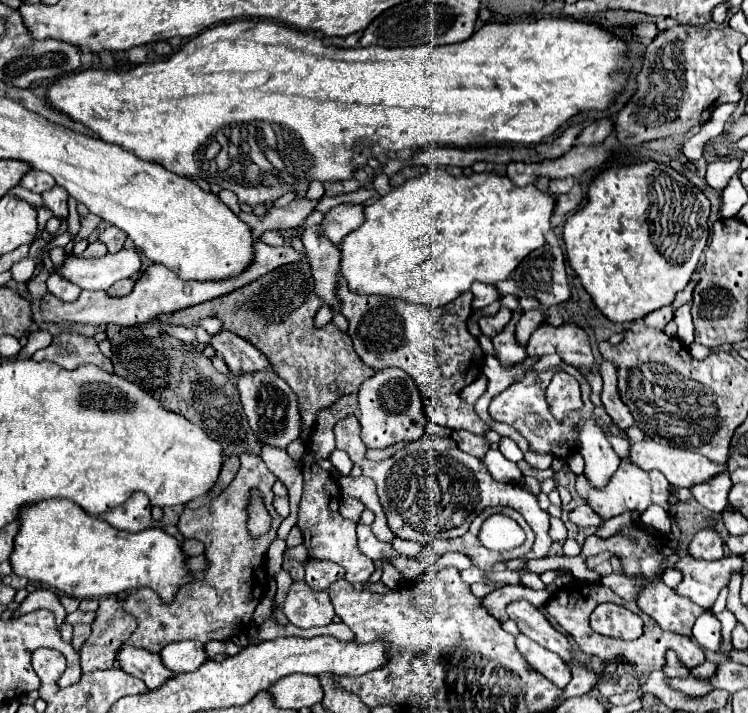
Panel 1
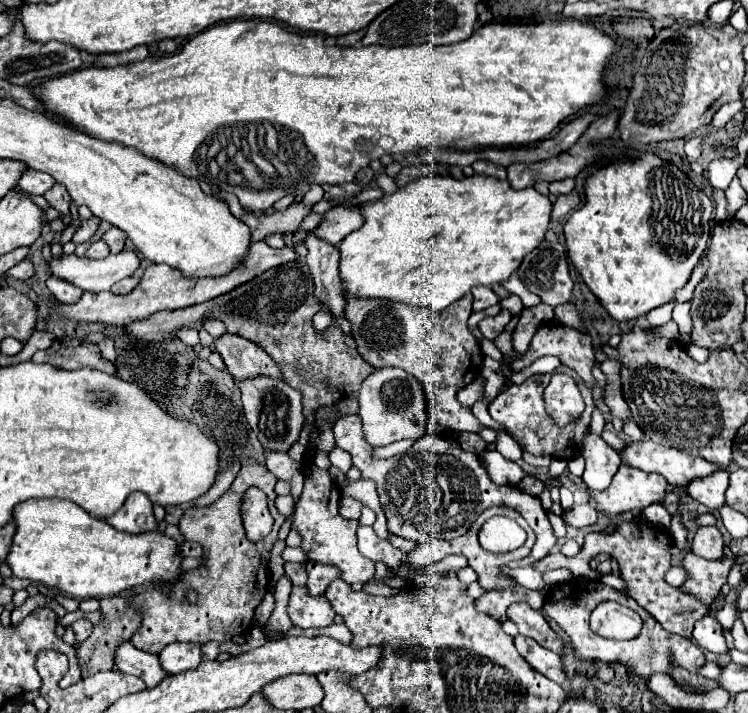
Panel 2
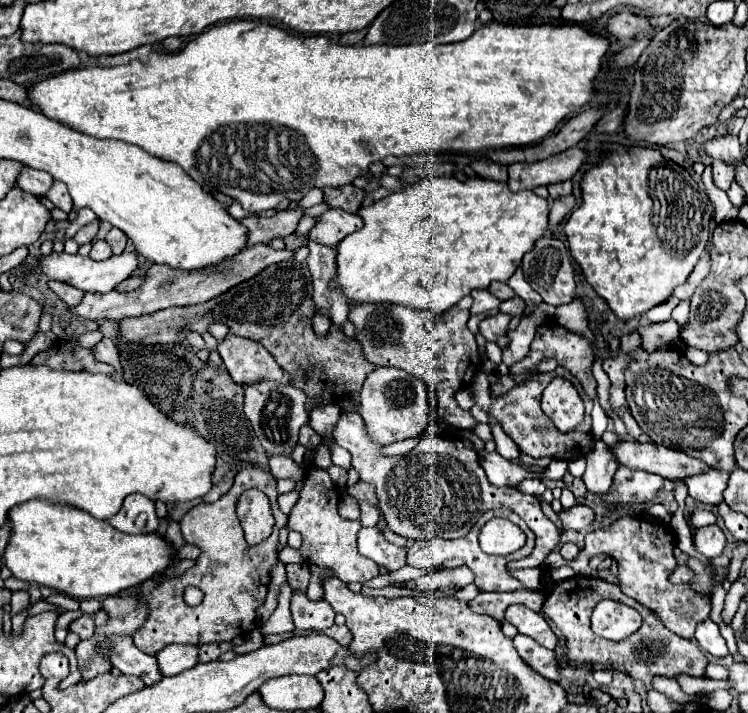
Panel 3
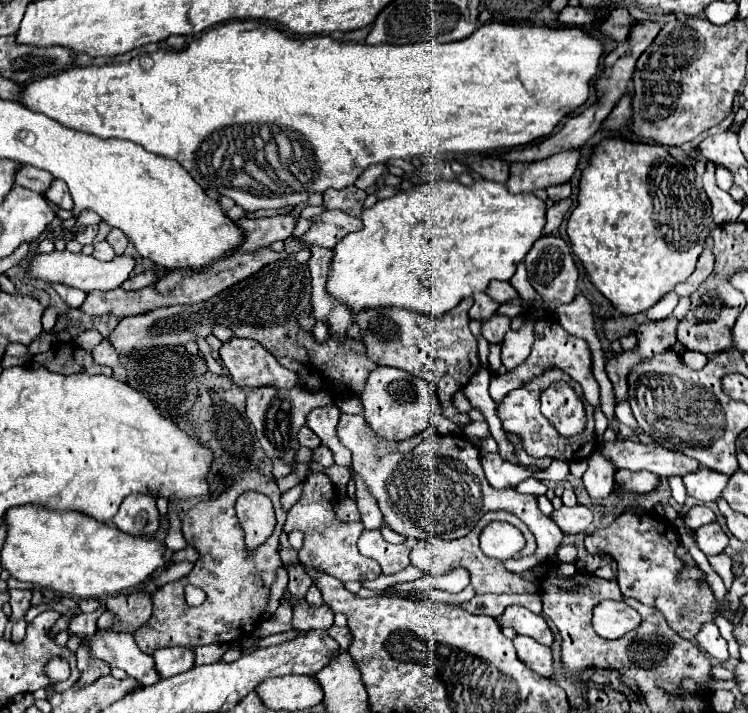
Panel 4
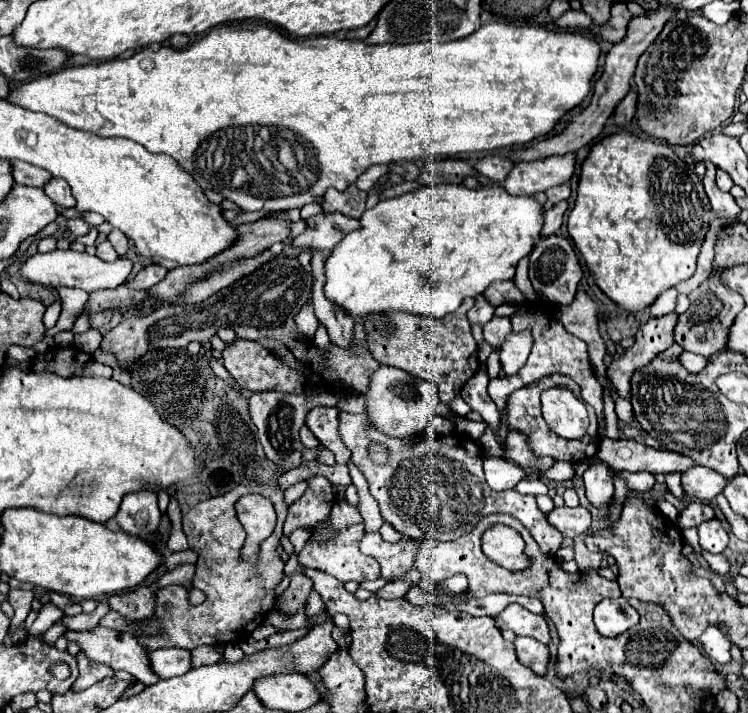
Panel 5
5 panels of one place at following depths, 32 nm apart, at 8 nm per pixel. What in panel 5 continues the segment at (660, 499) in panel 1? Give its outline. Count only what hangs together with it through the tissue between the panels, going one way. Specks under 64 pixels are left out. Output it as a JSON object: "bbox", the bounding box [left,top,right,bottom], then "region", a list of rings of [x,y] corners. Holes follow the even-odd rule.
{"bbox":[624,472,654,492],"region":[[[624,472],[624,478],[628,480],[628,488],[634,492],[648,492],[654,486],[654,476],[648,472],[636,472],[636,474]]]}

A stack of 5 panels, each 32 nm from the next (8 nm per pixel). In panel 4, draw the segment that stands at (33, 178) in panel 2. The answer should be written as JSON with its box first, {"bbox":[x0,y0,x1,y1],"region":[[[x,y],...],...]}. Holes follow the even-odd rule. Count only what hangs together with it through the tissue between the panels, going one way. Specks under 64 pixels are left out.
{"bbox":[16,164,54,192],"region":[[[20,164],[20,168],[16,170],[16,184],[24,188],[32,188],[36,192],[44,192],[52,180],[54,178],[50,172],[30,166],[30,164]]]}

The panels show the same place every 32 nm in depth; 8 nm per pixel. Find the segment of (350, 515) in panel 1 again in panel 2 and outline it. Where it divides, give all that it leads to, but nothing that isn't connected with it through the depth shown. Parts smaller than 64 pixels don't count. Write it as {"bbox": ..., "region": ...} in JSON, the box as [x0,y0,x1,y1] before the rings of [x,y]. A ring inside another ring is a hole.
{"bbox":[340,496,362,520],"region":[[[344,496],[340,500],[340,516],[348,518],[348,520],[358,520],[360,518],[360,508],[362,504],[350,496]]]}

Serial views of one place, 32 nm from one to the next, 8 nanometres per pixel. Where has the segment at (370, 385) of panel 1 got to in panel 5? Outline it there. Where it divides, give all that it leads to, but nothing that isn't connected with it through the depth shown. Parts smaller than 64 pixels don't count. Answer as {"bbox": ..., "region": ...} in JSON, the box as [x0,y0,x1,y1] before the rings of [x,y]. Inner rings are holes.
{"bbox":[366,366,440,438],"region":[[[380,366],[378,372],[372,374],[366,404],[368,404],[368,418],[372,418],[374,428],[384,432],[386,436],[410,438],[426,428],[426,422],[436,414],[440,400],[436,388],[430,382],[414,378],[412,374],[394,366]]]}

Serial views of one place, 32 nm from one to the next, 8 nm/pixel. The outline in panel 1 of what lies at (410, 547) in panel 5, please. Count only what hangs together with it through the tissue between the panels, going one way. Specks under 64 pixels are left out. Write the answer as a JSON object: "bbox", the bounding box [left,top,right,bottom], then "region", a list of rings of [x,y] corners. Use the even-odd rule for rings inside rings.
{"bbox":[356,524,400,562],"region":[[[358,524],[356,528],[358,532],[358,546],[360,546],[360,552],[364,552],[368,558],[372,560],[382,560],[382,562],[394,562],[400,554],[392,548],[392,544],[388,542],[380,542],[374,532],[370,530],[370,526],[364,526],[364,524]]]}

